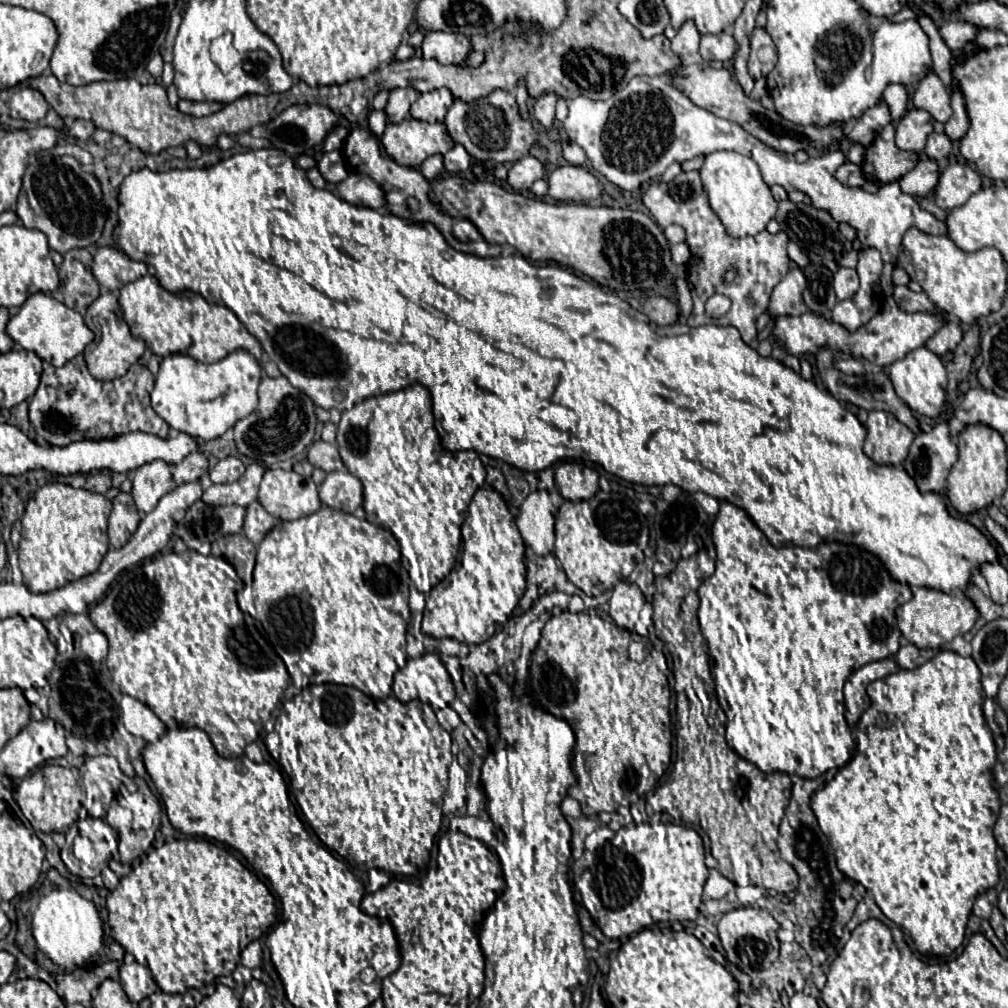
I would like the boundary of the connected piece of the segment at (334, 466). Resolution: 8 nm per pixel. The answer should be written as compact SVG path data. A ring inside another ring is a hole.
M313 442L311 448L309 448L309 454L307 454L309 462L315 466L315 468L321 468L325 472L333 472L333 470L345 470L341 458L339 458L339 450L337 450L337 444L329 444L329 442Z

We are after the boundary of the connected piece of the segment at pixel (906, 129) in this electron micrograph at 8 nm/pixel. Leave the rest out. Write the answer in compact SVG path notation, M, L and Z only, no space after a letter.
M909 110L897 124L895 142L901 150L923 152L927 136L933 132L933 118L923 110Z

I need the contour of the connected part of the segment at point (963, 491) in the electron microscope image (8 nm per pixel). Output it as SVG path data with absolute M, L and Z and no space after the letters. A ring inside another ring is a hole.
M967 426L959 434L959 460L947 478L947 498L959 514L985 510L1007 490L1007 452L1001 434L989 426Z

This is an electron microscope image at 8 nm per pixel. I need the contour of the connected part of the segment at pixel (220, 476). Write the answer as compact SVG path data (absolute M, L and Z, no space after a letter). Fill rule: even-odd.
M227 456L215 464L215 468L209 472L209 476L215 484L231 484L231 482L239 480L239 476L243 472L245 472L245 464L235 456Z

